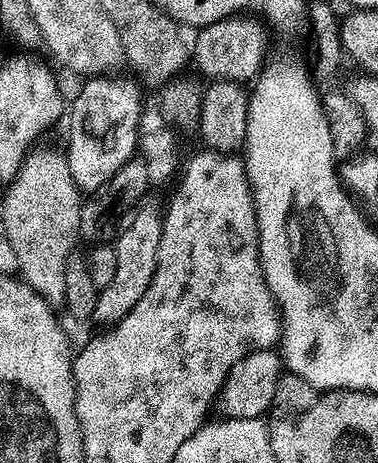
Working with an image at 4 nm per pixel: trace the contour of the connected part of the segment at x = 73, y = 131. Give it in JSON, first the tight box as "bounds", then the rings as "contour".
{"bounds":[64,73,143,193],"contour":[[[118,73],[87,78],[83,82],[86,84],[79,89],[74,104],[71,107],[69,104],[70,140],[64,146],[64,154],[72,173],[72,181],[83,193],[99,192],[121,166],[135,158],[140,128],[143,126],[143,88],[137,78],[129,78],[121,79]]]}

